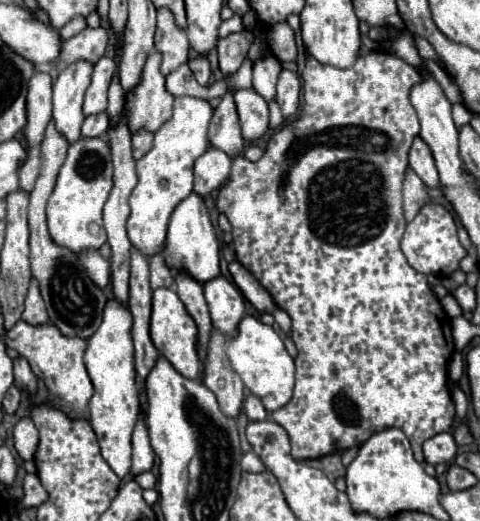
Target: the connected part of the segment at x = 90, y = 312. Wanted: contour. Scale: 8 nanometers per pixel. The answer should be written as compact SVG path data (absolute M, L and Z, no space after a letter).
M50 121L46 129L46 137L42 141L42 167L40 167L40 177L30 193L30 205L28 205L28 227L30 227L30 265L32 265L32 277L40 283L40 293L46 303L46 311L50 315L50 321L62 331L66 337L80 337L88 339L98 325L102 323L102 311L106 305L104 291L98 289L90 277L86 277L86 271L82 269L82 263L78 257L64 249L58 247L46 227L46 213L44 207L48 203L48 197L52 195L52 189L56 185L56 175L66 159L66 139L56 131L54 123Z

